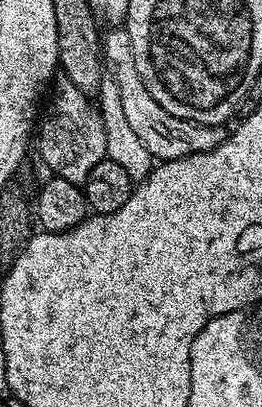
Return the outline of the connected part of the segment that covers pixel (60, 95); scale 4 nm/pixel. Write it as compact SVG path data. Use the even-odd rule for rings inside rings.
M65 77L53 84L55 95L45 104L36 127L38 155L51 176L58 176L77 185L85 184L88 173L106 158L106 125L104 115L89 94L81 91Z

